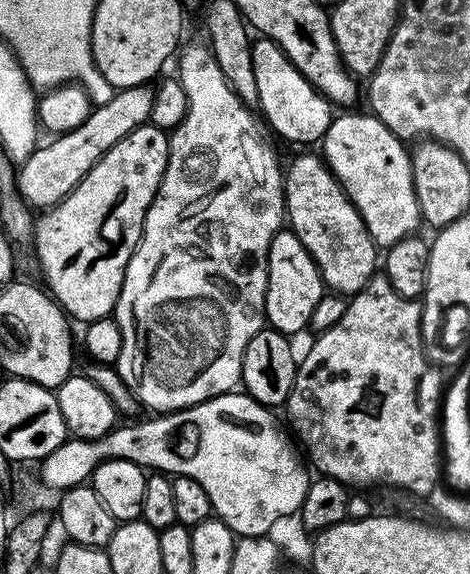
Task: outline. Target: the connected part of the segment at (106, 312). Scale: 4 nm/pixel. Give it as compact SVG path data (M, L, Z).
M151 123L141 125L108 149L59 204L44 210L36 218L35 252L45 276L44 284L53 300L74 322L103 320L116 310L119 295L125 288L125 268L141 241L145 216L167 167L169 139L166 130L156 129Z

